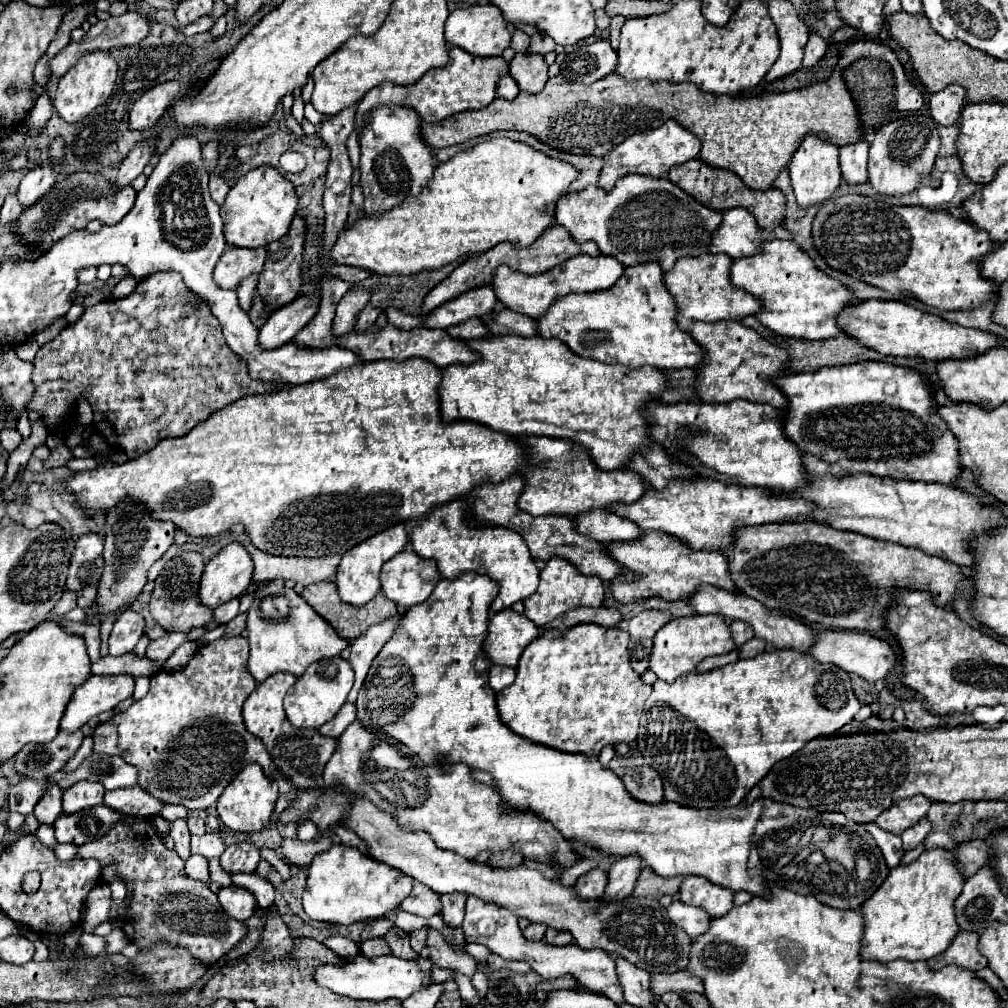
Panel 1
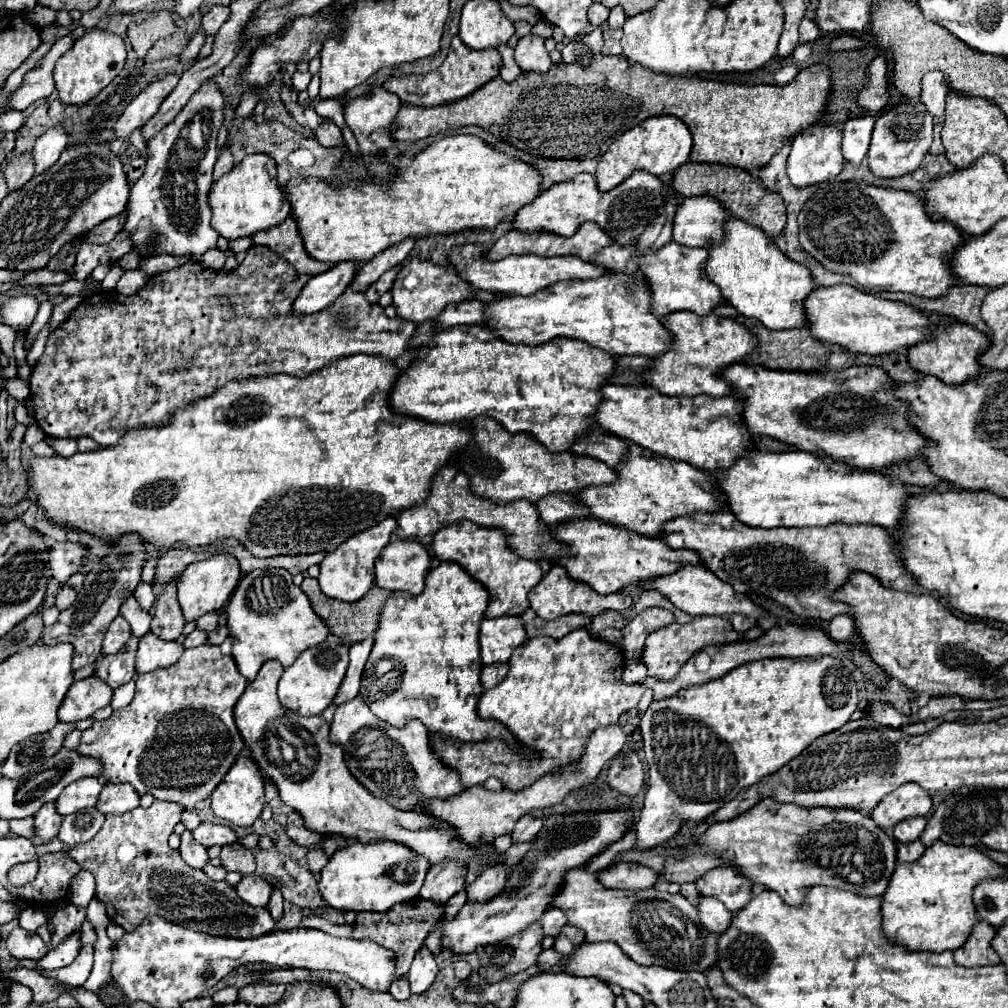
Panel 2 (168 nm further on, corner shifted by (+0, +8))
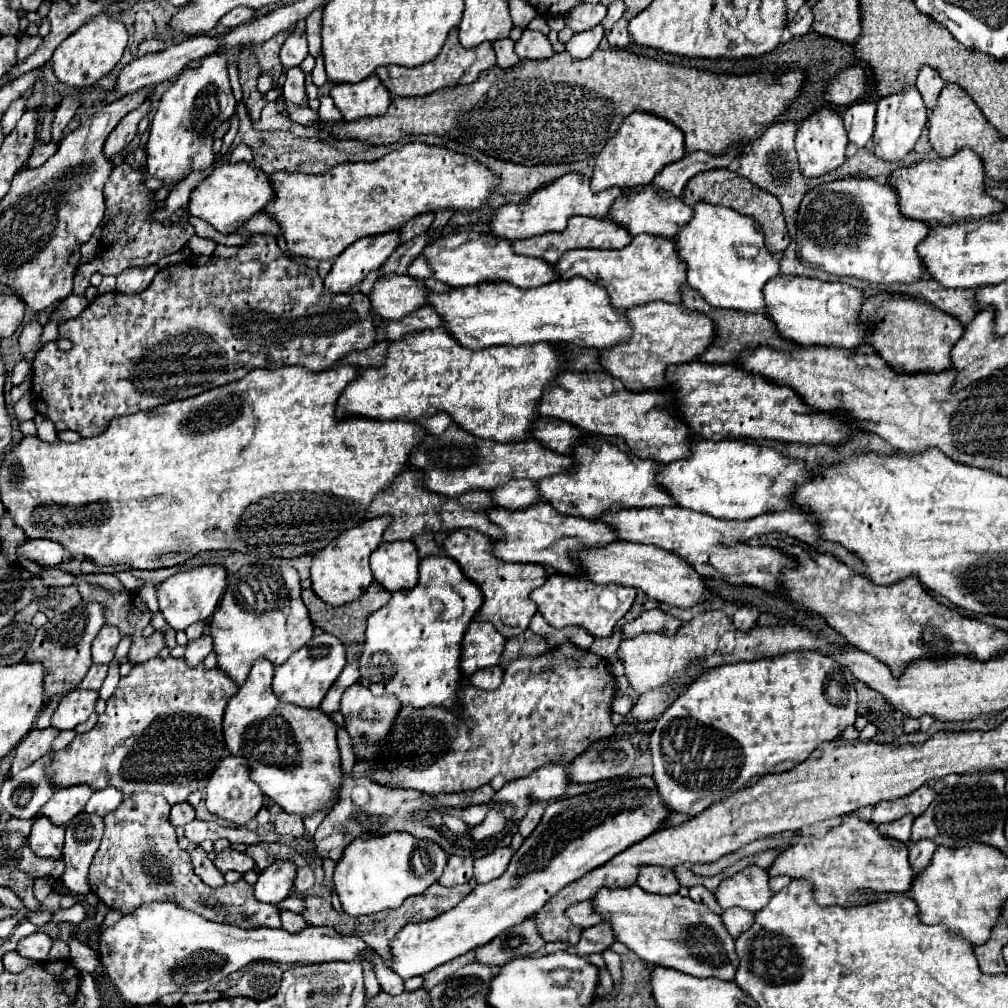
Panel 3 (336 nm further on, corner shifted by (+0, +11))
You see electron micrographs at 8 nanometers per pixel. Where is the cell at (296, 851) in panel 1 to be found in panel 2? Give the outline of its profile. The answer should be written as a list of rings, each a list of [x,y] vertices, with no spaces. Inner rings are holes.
[[[311,848],[309,852],[307,852],[307,856],[309,856],[309,866],[311,866],[311,870],[315,872],[315,874],[321,872],[321,868],[325,866],[328,862],[328,857],[321,848]]]

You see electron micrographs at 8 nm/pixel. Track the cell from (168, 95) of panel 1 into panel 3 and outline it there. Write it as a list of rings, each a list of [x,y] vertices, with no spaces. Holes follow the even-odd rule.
[[[145,101],[141,107],[137,107],[135,111],[131,111],[125,119],[121,119],[121,123],[111,131],[111,135],[107,137],[107,141],[103,145],[103,153],[107,157],[117,155],[119,151],[125,149],[125,145],[131,143],[131,139],[137,135],[139,121],[149,113],[149,109],[151,109],[151,103]]]

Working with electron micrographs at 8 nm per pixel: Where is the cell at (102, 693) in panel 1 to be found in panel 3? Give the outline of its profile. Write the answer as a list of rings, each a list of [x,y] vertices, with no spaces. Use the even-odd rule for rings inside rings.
[[[75,689],[73,693],[65,695],[51,719],[51,727],[55,729],[75,729],[79,723],[87,721],[87,717],[95,711],[95,701],[99,693]]]

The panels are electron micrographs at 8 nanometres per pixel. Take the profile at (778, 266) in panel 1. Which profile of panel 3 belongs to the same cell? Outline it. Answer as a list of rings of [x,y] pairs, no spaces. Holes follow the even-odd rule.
[[[703,201],[693,203],[691,207],[693,207],[693,217],[673,237],[677,255],[681,257],[681,261],[687,267],[687,283],[693,289],[697,289],[705,297],[705,301],[709,301],[709,305],[713,305],[713,307],[741,309],[745,313],[765,313],[763,287],[771,277],[777,277],[781,271],[779,271],[779,263],[775,261],[775,257],[767,251],[767,247],[763,243],[763,231],[757,225],[757,221],[753,221],[751,217],[739,215],[737,211],[733,211],[729,207],[709,205]]]

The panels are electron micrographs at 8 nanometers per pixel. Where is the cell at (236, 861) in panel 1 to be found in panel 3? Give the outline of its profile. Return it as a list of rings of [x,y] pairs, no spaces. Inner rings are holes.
[[[223,849],[221,853],[217,853],[213,865],[221,871],[221,873],[227,873],[227,871],[239,871],[239,873],[247,873],[251,869],[255,869],[253,865],[253,859],[245,853],[239,853],[235,849]]]

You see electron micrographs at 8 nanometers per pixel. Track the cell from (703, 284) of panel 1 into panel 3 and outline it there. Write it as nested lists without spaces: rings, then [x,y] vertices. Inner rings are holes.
[[[637,235],[625,249],[575,249],[565,251],[553,265],[559,279],[583,277],[607,289],[609,303],[615,309],[627,309],[651,301],[681,305],[681,285],[685,283],[685,265],[677,257],[671,239],[655,235]]]

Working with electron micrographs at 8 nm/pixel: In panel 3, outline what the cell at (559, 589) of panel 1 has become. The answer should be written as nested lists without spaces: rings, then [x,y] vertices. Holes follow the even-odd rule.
[[[555,573],[545,581],[541,589],[535,589],[531,593],[531,599],[537,603],[539,613],[545,617],[545,621],[555,629],[563,629],[567,625],[579,625],[593,637],[611,637],[617,621],[631,609],[635,595],[637,589],[633,587],[615,585],[615,583],[593,585],[589,579],[565,577],[561,573]]]

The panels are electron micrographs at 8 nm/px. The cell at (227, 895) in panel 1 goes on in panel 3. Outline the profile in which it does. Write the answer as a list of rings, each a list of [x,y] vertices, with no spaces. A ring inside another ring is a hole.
[[[275,861],[265,871],[259,873],[259,879],[253,887],[255,897],[263,903],[277,905],[285,897],[289,897],[295,875],[297,875],[297,867],[293,861]]]

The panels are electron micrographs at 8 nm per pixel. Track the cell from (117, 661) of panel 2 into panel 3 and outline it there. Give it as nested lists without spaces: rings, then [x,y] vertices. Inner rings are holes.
[[[91,665],[91,669],[89,669],[89,673],[85,675],[85,679],[81,681],[81,689],[91,689],[91,691],[99,691],[99,687],[101,687],[101,683],[103,683],[103,679],[105,679],[105,675],[107,675],[107,665]]]

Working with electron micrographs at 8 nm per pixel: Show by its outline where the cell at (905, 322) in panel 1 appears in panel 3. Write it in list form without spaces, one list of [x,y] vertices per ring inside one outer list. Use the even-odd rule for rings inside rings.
[[[779,275],[765,285],[765,315],[775,323],[781,337],[797,345],[837,345],[857,349],[865,337],[865,327],[859,323],[859,309],[865,297],[863,291],[845,283],[827,283],[809,277]]]

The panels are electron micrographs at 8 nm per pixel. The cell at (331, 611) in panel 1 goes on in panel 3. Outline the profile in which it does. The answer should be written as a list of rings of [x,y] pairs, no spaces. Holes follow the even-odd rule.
[[[373,581],[373,583],[369,585],[369,589],[363,593],[361,599],[357,599],[357,601],[353,601],[353,603],[349,603],[349,605],[331,607],[331,605],[327,605],[325,601],[321,601],[311,589],[303,589],[303,603],[305,603],[305,607],[309,609],[309,617],[311,617],[313,625],[317,625],[317,627],[321,627],[325,633],[331,633],[331,635],[335,635],[335,637],[341,639],[341,643],[343,643],[345,649],[347,649],[347,661],[357,661],[357,659],[359,659],[359,653],[361,653],[363,641],[365,641],[365,623],[367,623],[367,617],[369,617],[373,611],[381,609],[381,607],[389,601],[389,597],[391,597],[391,593],[389,593],[387,589],[383,589],[377,581]]]

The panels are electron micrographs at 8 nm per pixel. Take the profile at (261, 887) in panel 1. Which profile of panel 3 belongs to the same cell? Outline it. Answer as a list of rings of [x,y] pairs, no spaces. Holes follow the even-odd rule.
[[[281,911],[281,921],[283,921],[283,929],[287,929],[289,933],[299,933],[307,927],[305,919],[297,913],[291,913],[291,911]]]

